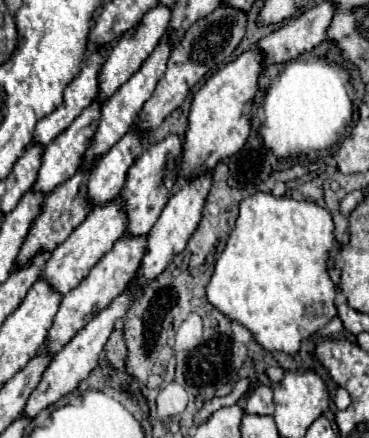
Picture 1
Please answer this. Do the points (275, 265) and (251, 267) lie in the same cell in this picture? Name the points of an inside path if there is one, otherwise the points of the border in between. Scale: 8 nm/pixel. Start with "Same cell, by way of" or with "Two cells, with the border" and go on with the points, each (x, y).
Same cell, by way of (252, 272)

